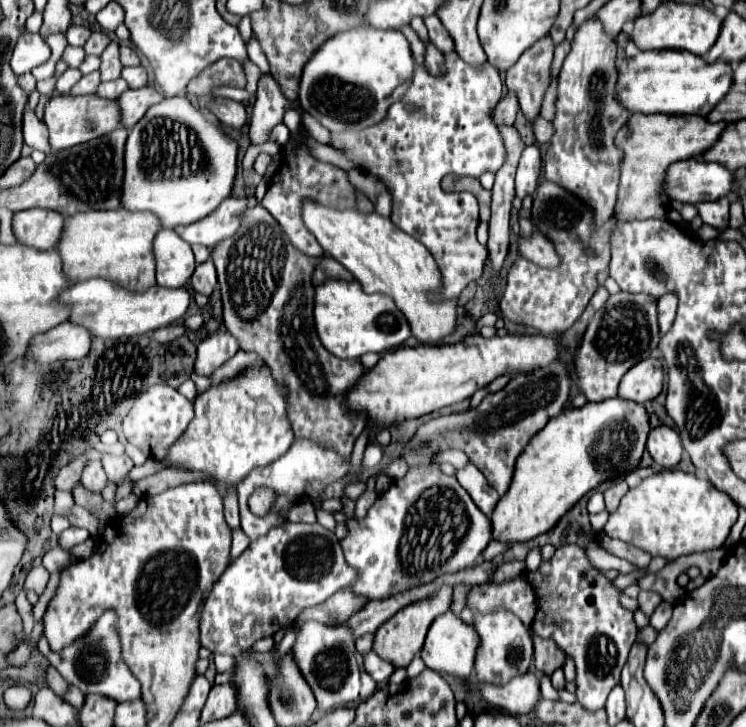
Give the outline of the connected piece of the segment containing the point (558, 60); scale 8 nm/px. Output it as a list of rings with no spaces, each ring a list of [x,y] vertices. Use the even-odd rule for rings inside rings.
[[[564,39],[563,42],[561,42],[554,51],[554,57],[553,57],[553,78],[557,76],[557,72],[559,72],[559,68],[561,68],[561,64],[563,64],[567,54],[570,52],[571,49],[571,43],[569,40]]]

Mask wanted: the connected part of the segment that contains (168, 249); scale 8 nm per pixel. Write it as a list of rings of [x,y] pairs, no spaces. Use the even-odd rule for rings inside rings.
[[[159,230],[153,242],[157,284],[165,288],[181,288],[193,276],[195,258],[191,246],[181,240],[175,230]]]

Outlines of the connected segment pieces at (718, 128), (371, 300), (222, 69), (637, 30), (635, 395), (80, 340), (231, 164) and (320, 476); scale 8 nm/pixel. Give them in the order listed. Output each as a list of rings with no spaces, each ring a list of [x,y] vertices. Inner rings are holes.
[[[631,114],[615,138],[615,146],[623,150],[619,198],[615,206],[617,220],[663,220],[667,214],[667,200],[661,196],[661,184],[667,166],[679,160],[701,156],[715,144],[725,126],[725,122],[713,124],[697,114]]]
[[[329,280],[315,288],[315,328],[323,346],[343,360],[361,358],[367,352],[387,352],[411,336],[409,322],[393,300],[383,294],[365,294],[355,280]]]
[[[219,60],[213,66],[205,68],[199,76],[195,76],[189,86],[187,92],[195,94],[195,96],[207,96],[211,94],[213,88],[217,86],[233,86],[233,88],[245,88],[245,72],[243,66],[237,60]]]
[[[669,2],[659,6],[653,14],[643,14],[635,20],[633,32],[629,34],[629,40],[639,50],[687,50],[691,54],[705,56],[709,48],[715,44],[721,30],[721,18],[713,14],[703,4],[677,4]]]
[[[645,358],[643,362],[627,370],[627,374],[621,378],[617,396],[625,400],[633,400],[637,404],[645,404],[645,402],[655,400],[661,388],[663,388],[661,360]]]
[[[63,322],[49,332],[37,334],[31,340],[31,350],[29,356],[35,362],[51,364],[57,360],[77,360],[83,358],[91,348],[91,334],[75,326],[71,322]]]
[[[183,96],[165,98],[151,106],[145,116],[129,130],[125,144],[125,174],[123,174],[123,206],[131,212],[151,212],[159,218],[161,228],[191,224],[211,214],[219,202],[231,196],[231,186],[237,172],[237,144],[219,126],[213,126],[203,114]]]
[[[305,438],[303,440],[295,440],[291,444],[291,448],[281,458],[271,462],[271,466],[261,466],[259,470],[251,470],[251,474],[247,478],[243,478],[243,482],[239,482],[237,490],[239,490],[239,510],[241,510],[241,528],[243,528],[243,532],[251,540],[255,540],[259,536],[265,536],[269,532],[269,528],[281,524],[283,522],[283,514],[293,504],[297,504],[301,500],[307,482],[321,480],[321,482],[325,482],[329,486],[329,484],[341,480],[347,472],[349,472],[349,460],[343,460],[335,450],[323,448],[317,442],[311,442],[311,440],[305,440]],[[257,486],[267,486],[267,488],[273,488],[277,492],[277,502],[275,502],[273,510],[267,516],[255,516],[255,514],[251,514],[251,510],[247,506],[247,500],[249,500],[251,492]]]

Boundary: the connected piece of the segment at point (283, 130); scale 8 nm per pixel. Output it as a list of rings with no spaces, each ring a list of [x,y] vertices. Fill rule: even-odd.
[[[283,122],[277,124],[277,126],[273,128],[273,132],[271,132],[271,140],[277,142],[279,146],[283,146],[283,144],[289,140],[289,128],[287,128]]]

